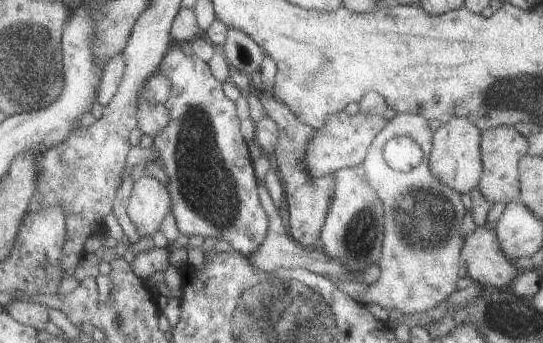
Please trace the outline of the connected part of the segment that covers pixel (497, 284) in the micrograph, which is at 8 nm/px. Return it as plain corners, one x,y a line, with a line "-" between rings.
476,226
465,238
461,262
467,266
466,276
482,288
507,289
520,271
503,254
494,229

